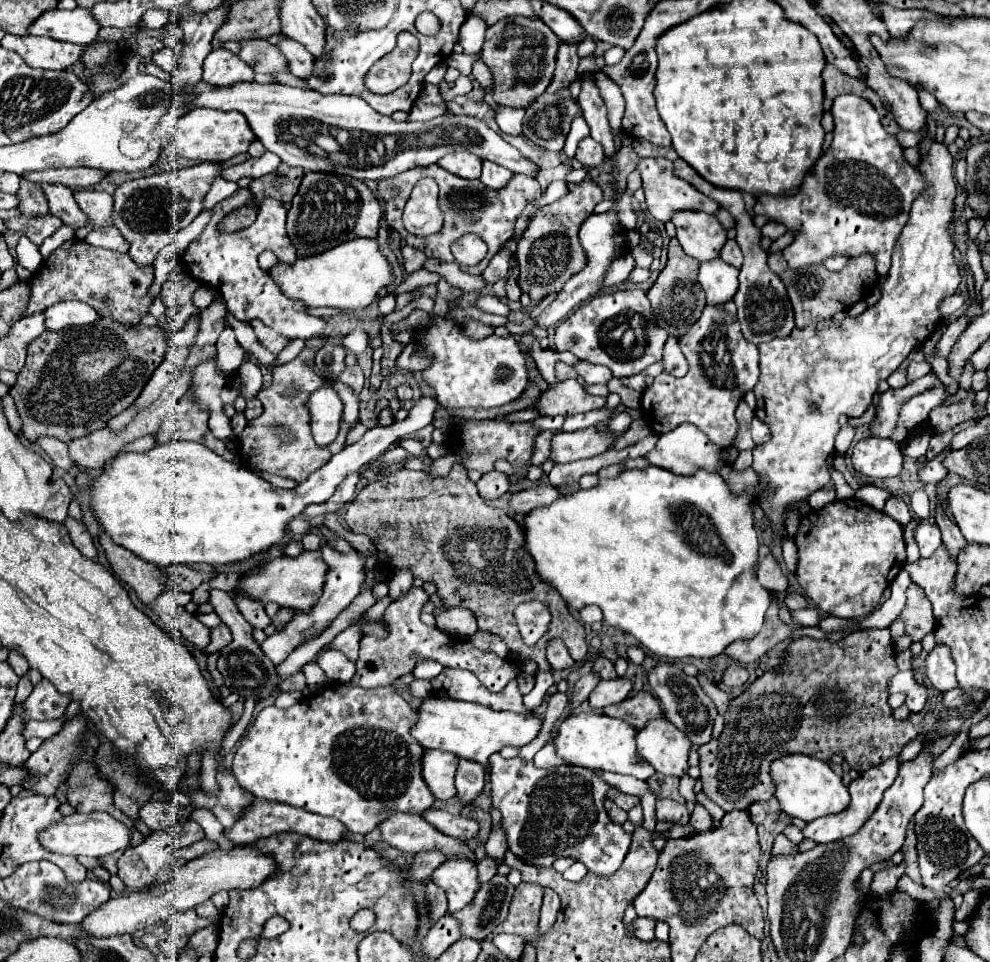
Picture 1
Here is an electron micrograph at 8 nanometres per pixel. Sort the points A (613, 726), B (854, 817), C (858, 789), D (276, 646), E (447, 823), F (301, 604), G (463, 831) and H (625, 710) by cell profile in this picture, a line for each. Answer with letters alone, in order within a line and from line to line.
A
B C
D
E G
F
H

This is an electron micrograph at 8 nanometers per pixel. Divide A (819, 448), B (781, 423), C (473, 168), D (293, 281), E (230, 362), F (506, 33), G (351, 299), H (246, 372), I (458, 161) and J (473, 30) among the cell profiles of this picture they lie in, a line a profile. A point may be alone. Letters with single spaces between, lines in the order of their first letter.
A B
C I
D G
E
F
H
J

